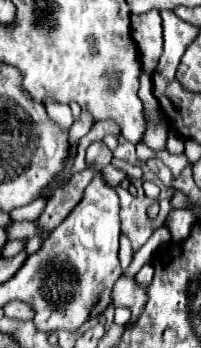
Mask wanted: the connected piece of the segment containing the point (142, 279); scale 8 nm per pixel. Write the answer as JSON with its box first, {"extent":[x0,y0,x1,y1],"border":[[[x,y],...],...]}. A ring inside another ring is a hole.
{"extent":[135,261,154,287],"border":[[[150,261],[143,265],[143,267],[135,275],[135,280],[140,286],[147,287],[151,283],[153,275],[154,275],[153,262]]]}

